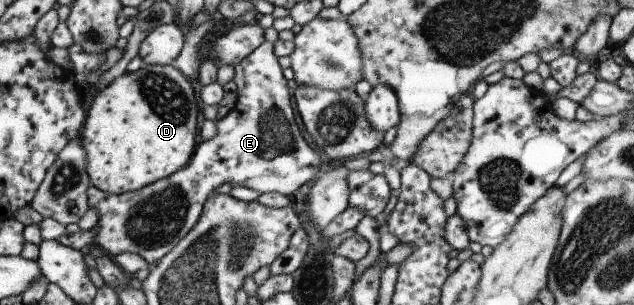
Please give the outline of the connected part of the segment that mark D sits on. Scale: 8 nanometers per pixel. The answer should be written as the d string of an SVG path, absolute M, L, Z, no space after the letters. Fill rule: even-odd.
M149 64L142 66L136 72L128 72L117 78L111 85L108 85L102 92L99 92L89 104L86 125L81 133L81 139L88 151L88 172L93 185L110 194L126 194L137 191L152 183L165 179L177 173L179 169L186 168L195 155L197 149L197 95L191 85L189 78L185 77L179 69L161 64Z

